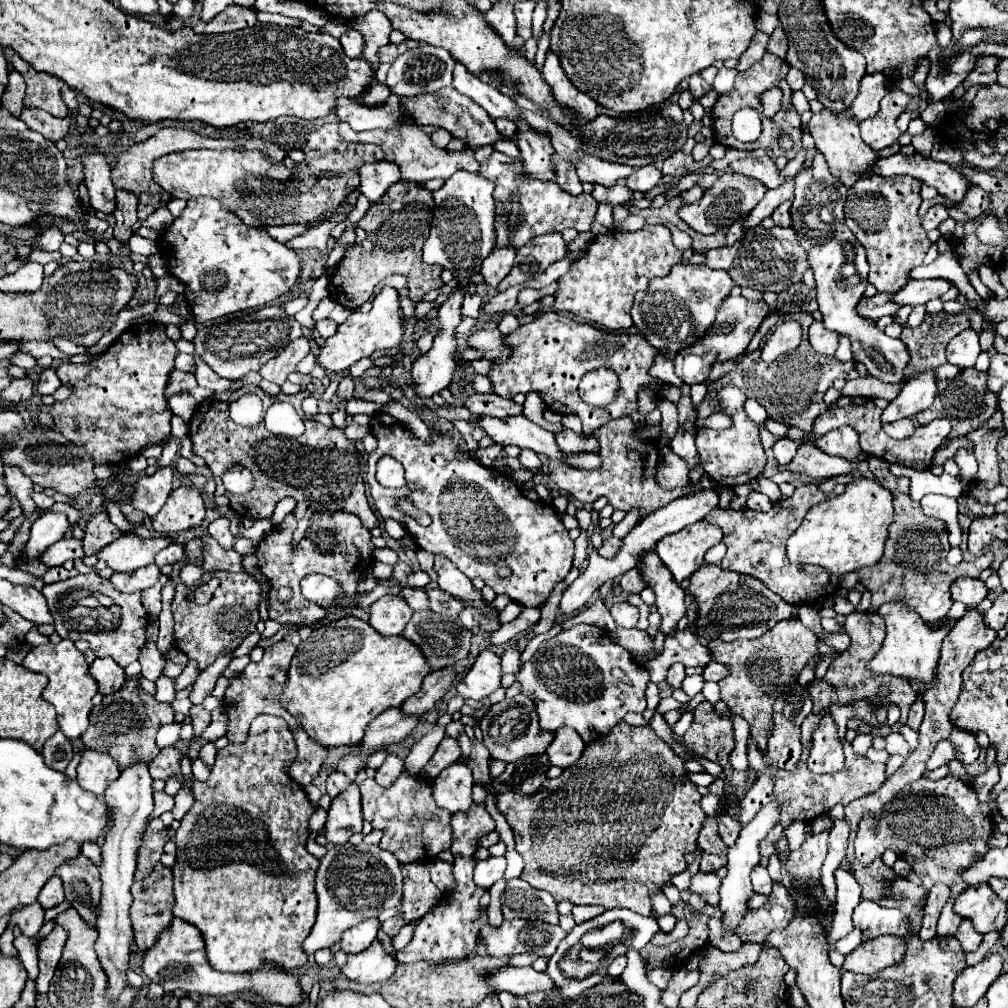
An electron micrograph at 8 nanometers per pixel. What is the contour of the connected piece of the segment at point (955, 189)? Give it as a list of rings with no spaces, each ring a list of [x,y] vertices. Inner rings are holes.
[[[894,154],[890,158],[880,158],[874,172],[880,176],[910,174],[922,180],[924,184],[934,186],[952,202],[962,202],[964,194],[968,192],[968,186],[972,186],[968,176],[960,174],[946,162],[936,162],[932,158],[904,158],[902,154]]]

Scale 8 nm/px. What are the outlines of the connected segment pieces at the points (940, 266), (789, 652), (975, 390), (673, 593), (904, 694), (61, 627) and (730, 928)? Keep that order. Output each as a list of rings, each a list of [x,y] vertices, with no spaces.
[[[948,250],[946,254],[938,256],[936,262],[932,262],[930,266],[920,266],[920,268],[914,268],[910,271],[911,279],[924,280],[934,278],[944,278],[950,280],[957,289],[976,306],[984,306],[986,302],[982,300],[980,294],[976,294],[976,290],[972,288],[972,284],[969,282],[967,276],[963,272],[954,252]]]
[[[788,618],[754,640],[724,642],[716,638],[716,642],[708,644],[708,650],[712,652],[714,660],[730,668],[728,676],[718,682],[722,700],[730,706],[732,712],[748,720],[752,740],[764,754],[768,746],[768,734],[772,734],[772,702],[776,702],[776,694],[780,694],[780,686],[784,686],[784,682],[798,678],[798,674],[808,664],[820,664],[818,636],[808,630],[798,618]]]
[[[968,368],[962,374],[958,374],[956,378],[940,380],[938,382],[938,396],[934,398],[932,408],[928,408],[928,410],[924,410],[924,412],[920,412],[916,416],[918,424],[928,424],[934,418],[948,418],[952,422],[952,432],[948,434],[946,440],[964,438],[972,430],[984,426],[986,420],[998,410],[998,394],[992,394],[988,390],[986,380],[988,380],[988,374],[986,372],[978,372],[976,368]]]
[[[648,552],[640,564],[642,576],[648,582],[648,586],[654,588],[656,594],[656,606],[662,616],[660,632],[664,636],[670,636],[676,630],[678,620],[686,614],[686,592],[676,586],[672,574],[668,574],[666,566],[660,562],[656,552]]]
[[[884,675],[882,680],[890,686],[890,703],[900,706],[901,716],[898,724],[894,728],[890,728],[890,730],[898,732],[898,728],[902,728],[906,724],[909,713],[908,706],[917,700],[918,694],[912,689],[910,682],[905,678]]]
[[[78,574],[68,580],[46,584],[42,594],[48,600],[48,608],[54,616],[54,626],[60,638],[86,640],[98,658],[114,658],[120,666],[134,662],[140,648],[146,644],[148,614],[140,602],[140,592],[120,594],[110,580],[90,574]]]
[[[772,800],[768,806],[764,806],[750,824],[746,824],[740,830],[738,842],[734,848],[728,850],[728,864],[726,864],[726,878],[722,880],[722,888],[720,888],[720,912],[722,912],[722,926],[726,932],[736,934],[736,924],[740,924],[740,920],[744,918],[744,914],[748,912],[748,902],[754,894],[752,884],[750,884],[750,870],[760,862],[760,852],[758,852],[758,842],[768,834],[768,830],[774,828],[774,824],[780,822],[780,808],[778,804]]]

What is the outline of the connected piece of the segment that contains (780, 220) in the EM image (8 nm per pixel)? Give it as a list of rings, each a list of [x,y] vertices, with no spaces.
[[[788,200],[788,202],[780,204],[780,206],[778,206],[776,210],[774,210],[772,218],[774,218],[774,224],[776,224],[776,226],[790,226],[790,224],[792,224],[792,216],[790,216],[790,206],[792,206],[792,202]]]

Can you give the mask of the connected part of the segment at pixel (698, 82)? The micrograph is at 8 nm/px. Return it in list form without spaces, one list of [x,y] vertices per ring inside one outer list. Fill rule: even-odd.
[[[698,72],[688,78],[688,84],[690,84],[690,90],[692,90],[692,94],[694,94],[694,100],[698,100],[700,96],[704,96],[704,94],[712,88]]]

